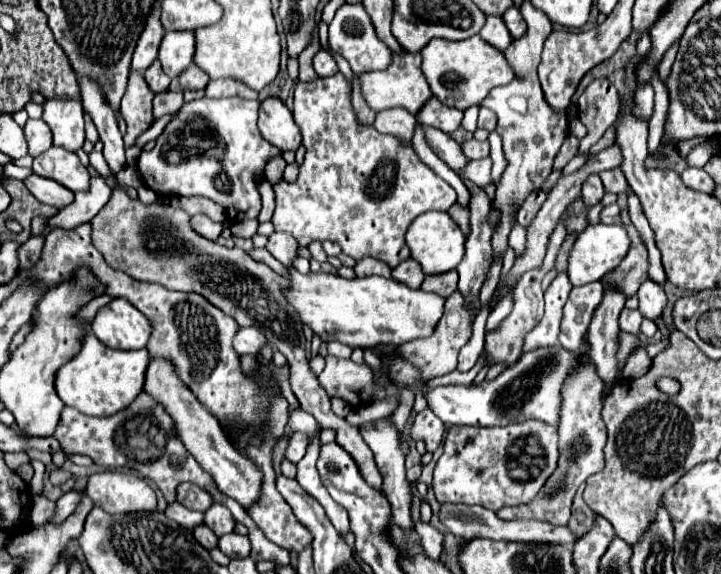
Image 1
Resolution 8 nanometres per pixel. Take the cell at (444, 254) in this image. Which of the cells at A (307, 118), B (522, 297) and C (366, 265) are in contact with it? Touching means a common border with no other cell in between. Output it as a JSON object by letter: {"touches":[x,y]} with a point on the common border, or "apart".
{"A":{"touches":[413,221]},"B":"apart","C":"apart"}

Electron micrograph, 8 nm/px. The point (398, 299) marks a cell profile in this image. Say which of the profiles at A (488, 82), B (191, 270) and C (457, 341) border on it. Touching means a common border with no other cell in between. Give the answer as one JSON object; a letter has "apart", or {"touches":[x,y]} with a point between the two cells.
{"A":"apart","B":{"touches":[291,303]},"C":{"touches":[433,331]}}

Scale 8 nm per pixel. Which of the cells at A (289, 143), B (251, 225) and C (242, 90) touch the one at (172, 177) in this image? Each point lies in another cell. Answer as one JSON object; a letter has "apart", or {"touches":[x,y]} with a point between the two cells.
{"A":{"touches":[261,133]},"B":{"touches":[244,218]},"C":{"touches":[231,96]}}

